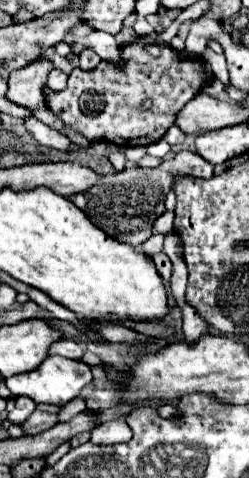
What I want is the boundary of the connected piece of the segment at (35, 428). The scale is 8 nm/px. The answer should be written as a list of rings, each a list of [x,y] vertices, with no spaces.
[[[36,410],[24,424],[22,430],[26,436],[36,436],[48,428],[52,428],[58,422],[58,414],[50,414],[50,412],[40,412]]]

